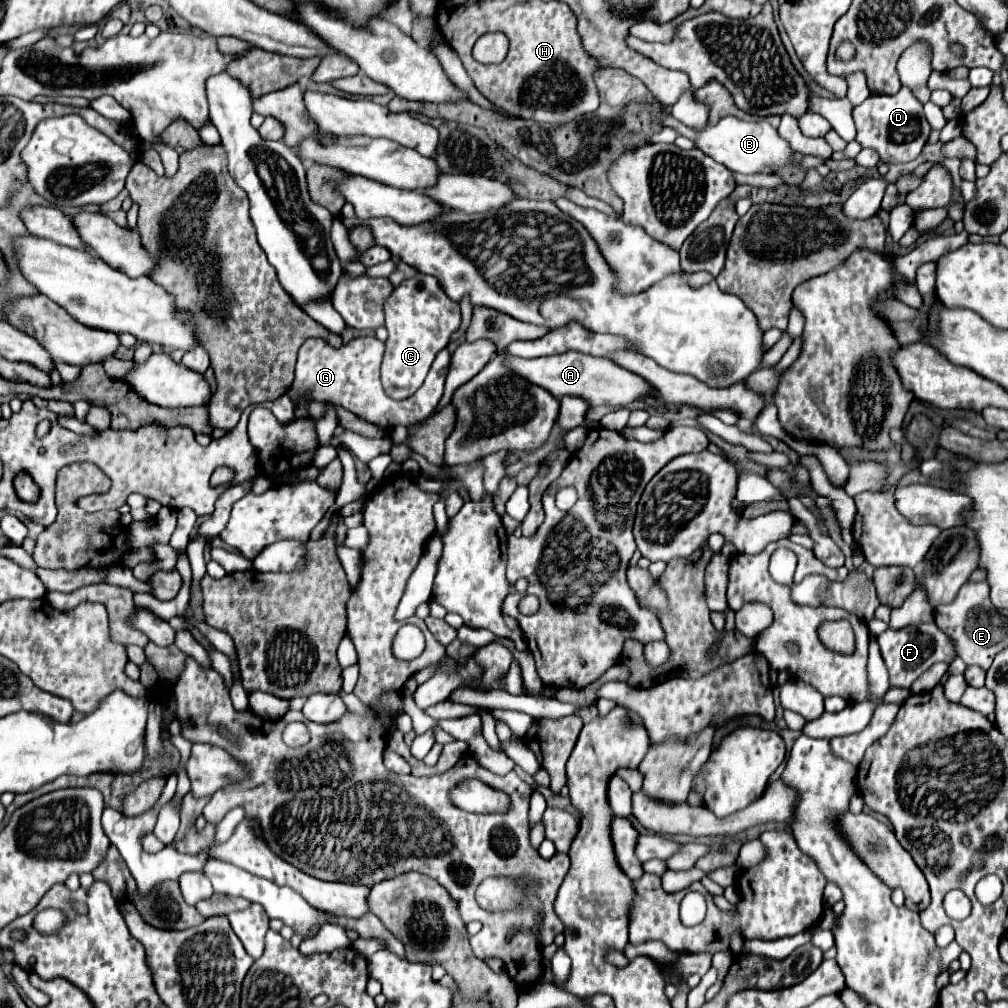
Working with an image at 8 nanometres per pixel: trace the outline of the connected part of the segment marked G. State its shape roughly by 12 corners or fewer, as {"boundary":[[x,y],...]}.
{"boundary":[[305,340],[287,396],[343,406],[377,428],[411,428],[437,406],[441,350],[405,400],[381,388],[385,344]]}

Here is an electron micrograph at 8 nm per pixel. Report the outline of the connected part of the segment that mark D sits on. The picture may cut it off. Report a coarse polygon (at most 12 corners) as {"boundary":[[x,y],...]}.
{"boundary":[[905,86],[853,108],[855,140],[885,164],[915,160],[931,132]]}

